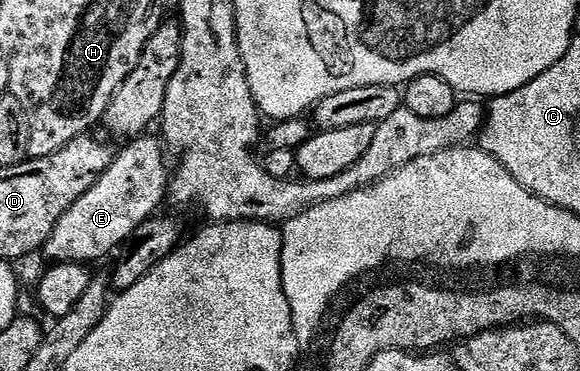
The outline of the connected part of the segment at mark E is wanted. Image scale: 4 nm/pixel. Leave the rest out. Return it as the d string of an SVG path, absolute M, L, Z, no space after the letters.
M151 136L136 137L130 143L124 144L127 146L123 150L118 150L111 166L99 176L97 183L93 183L93 187L89 187L89 191L85 191L85 195L81 195L81 199L77 199L77 203L73 203L73 207L69 207L69 211L61 215L49 239L43 244L42 256L52 257L51 261L55 263L99 261L102 257L109 256L115 248L114 253L124 243L130 242L137 229L160 212L159 204L163 197L165 201L169 193L169 165L167 169L167 161L163 158L165 149L160 138Z

